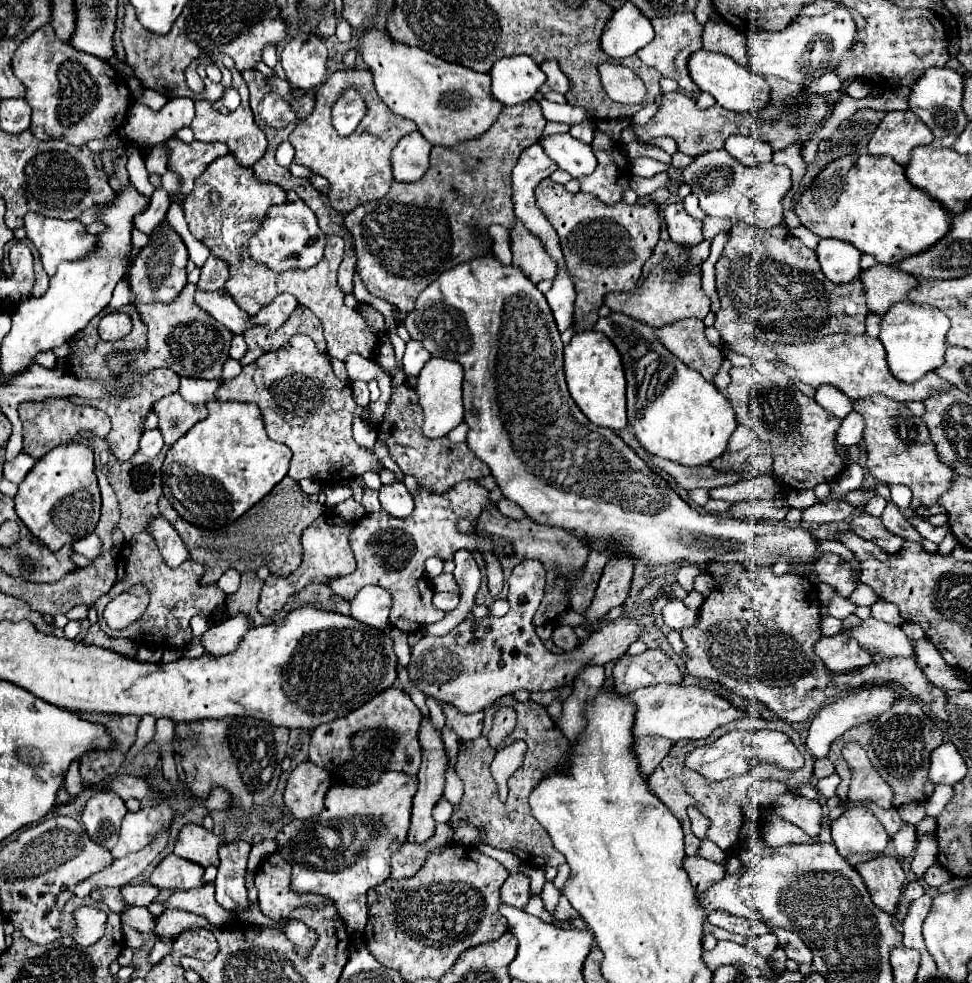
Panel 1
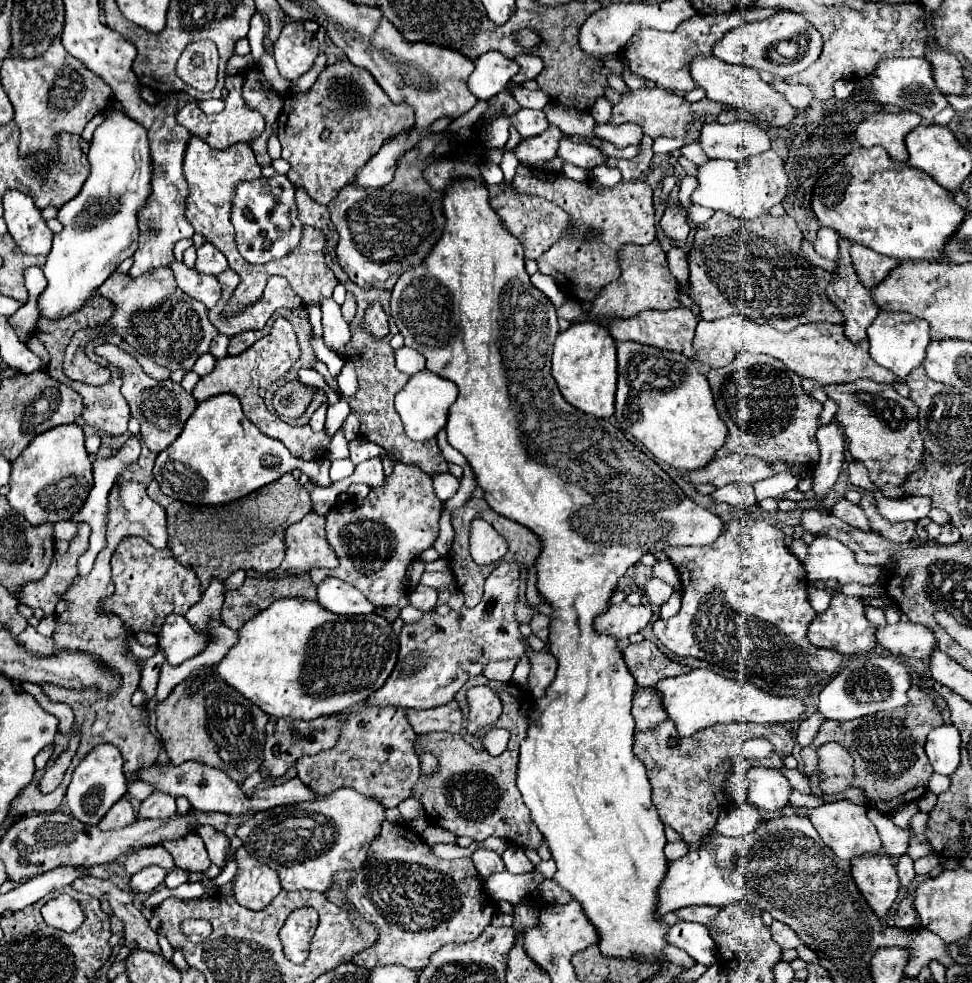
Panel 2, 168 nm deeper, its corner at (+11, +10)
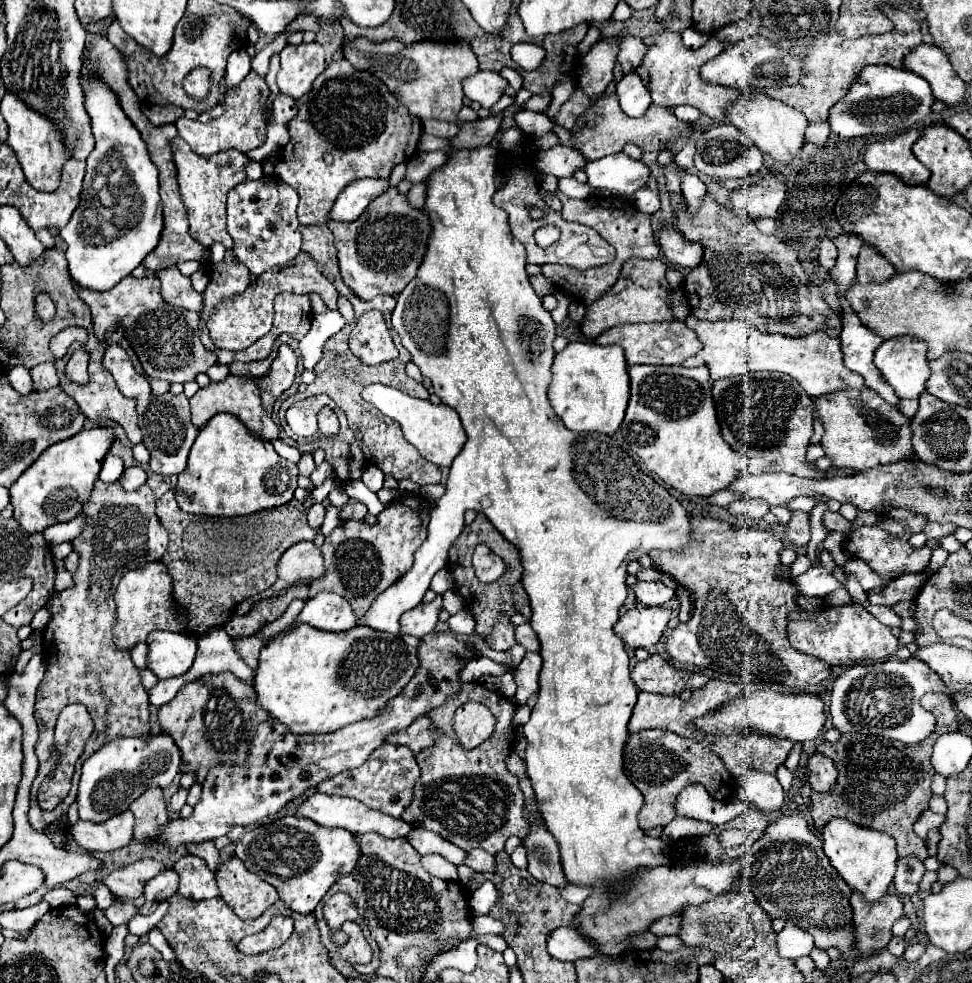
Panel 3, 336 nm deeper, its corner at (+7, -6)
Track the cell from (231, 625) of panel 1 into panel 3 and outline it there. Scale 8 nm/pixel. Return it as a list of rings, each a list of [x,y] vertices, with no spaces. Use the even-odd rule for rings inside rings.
[[[154,630],[148,636],[148,668],[158,678],[182,676],[196,656],[196,638],[170,630]]]

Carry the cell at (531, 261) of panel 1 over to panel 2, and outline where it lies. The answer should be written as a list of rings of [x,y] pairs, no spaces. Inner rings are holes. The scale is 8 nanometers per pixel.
[[[506,184],[502,188],[502,192],[490,200],[490,204],[498,212],[498,216],[504,220],[506,228],[520,240],[520,244],[524,246],[526,258],[530,258],[530,260],[540,258],[556,240],[560,240],[564,234],[568,234],[570,214],[566,210],[558,208],[554,202],[542,200],[540,196],[522,196],[518,192],[514,192],[512,184]]]

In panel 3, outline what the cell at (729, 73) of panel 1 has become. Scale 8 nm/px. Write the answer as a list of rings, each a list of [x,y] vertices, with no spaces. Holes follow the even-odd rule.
[[[760,90],[746,92],[744,98],[734,100],[730,104],[730,108],[724,110],[724,114],[726,114],[726,122],[730,122],[738,130],[742,130],[762,152],[772,156],[782,166],[788,164],[804,144],[804,130],[808,126],[806,116],[802,116],[802,112],[790,108],[788,104],[766,96]]]

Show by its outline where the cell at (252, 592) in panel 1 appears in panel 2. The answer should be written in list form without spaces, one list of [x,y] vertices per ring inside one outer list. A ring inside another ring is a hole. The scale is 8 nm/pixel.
[[[309,573],[296,574],[296,576],[288,576],[283,578],[246,578],[246,582],[234,590],[234,592],[226,592],[224,598],[224,606],[222,606],[222,622],[232,628],[238,630],[242,624],[246,624],[246,620],[254,618],[258,612],[266,610],[272,602],[280,600],[280,598],[306,598],[306,600],[314,600],[314,584],[310,580]]]

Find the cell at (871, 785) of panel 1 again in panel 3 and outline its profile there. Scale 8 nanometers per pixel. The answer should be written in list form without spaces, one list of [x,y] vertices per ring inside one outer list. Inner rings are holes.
[[[814,754],[808,760],[808,770],[810,770],[808,784],[812,786],[814,792],[830,792],[838,780],[838,770],[834,766],[834,760],[828,756]]]

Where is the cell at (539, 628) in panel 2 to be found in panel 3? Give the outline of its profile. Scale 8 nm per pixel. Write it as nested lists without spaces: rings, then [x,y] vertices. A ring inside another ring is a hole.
[[[530,624],[516,626],[516,642],[520,642],[528,652],[540,652],[540,640]]]

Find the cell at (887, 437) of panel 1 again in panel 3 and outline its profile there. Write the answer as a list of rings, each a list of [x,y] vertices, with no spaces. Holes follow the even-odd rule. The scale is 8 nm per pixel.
[[[842,390],[830,396],[822,396],[816,402],[816,414],[824,424],[822,444],[826,456],[838,468],[852,468],[856,472],[894,464],[914,454],[910,418],[906,418],[896,406],[890,406],[874,390]]]

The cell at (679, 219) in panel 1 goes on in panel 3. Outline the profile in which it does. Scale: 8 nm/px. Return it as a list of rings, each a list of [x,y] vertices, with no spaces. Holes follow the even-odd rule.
[[[662,228],[658,238],[660,248],[664,250],[664,256],[670,264],[682,266],[682,268],[696,268],[698,260],[702,260],[702,246],[698,242],[686,240],[678,230],[674,228]]]

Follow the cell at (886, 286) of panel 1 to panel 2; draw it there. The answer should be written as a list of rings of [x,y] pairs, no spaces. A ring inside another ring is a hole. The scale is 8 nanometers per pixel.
[[[858,242],[852,244],[850,248],[850,254],[852,254],[852,262],[854,262],[854,270],[858,274],[858,278],[862,280],[862,284],[866,288],[872,288],[876,286],[878,282],[882,282],[888,272],[898,266],[900,262],[894,260],[894,258],[888,258],[888,256],[882,256],[878,252],[874,252],[872,248],[868,246],[862,246]]]

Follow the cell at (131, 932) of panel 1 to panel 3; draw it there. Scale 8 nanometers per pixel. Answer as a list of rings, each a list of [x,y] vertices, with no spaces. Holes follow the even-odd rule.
[[[100,884],[100,886],[98,886],[98,890],[94,892],[94,898],[96,898],[96,902],[98,902],[98,908],[100,908],[100,910],[106,910],[106,908],[108,908],[108,906],[112,906],[112,902],[114,902],[112,892],[110,892],[104,884]]]

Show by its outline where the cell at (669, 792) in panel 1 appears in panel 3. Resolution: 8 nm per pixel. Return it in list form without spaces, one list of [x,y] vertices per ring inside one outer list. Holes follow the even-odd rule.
[[[642,730],[630,734],[624,752],[624,768],[628,778],[644,796],[644,806],[638,818],[644,830],[666,826],[668,822],[672,822],[672,818],[676,818],[674,802],[678,794],[690,784],[702,784],[715,800],[729,801],[733,794],[734,797],[736,796],[736,787],[732,786],[732,778],[730,774],[726,774],[726,766],[722,758],[718,758],[718,754],[712,752],[710,744],[706,742],[698,744],[696,740],[678,736],[668,730]]]

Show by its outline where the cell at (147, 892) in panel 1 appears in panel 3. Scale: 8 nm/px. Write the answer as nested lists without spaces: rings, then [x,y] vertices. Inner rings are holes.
[[[166,870],[144,886],[144,898],[150,902],[162,902],[174,896],[176,890],[178,890],[178,874],[174,870]]]

